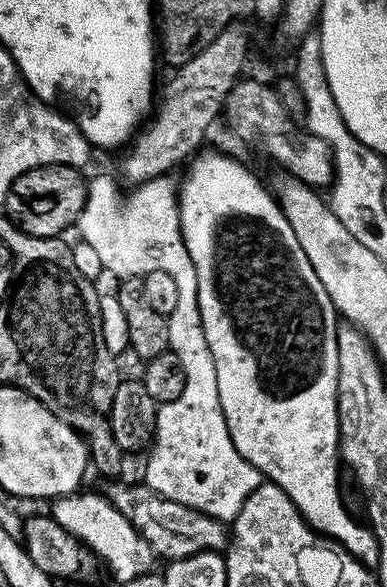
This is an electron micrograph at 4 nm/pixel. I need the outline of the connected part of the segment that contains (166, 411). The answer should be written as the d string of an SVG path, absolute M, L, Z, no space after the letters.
M110 176L89 178L88 200L82 209L78 224L79 238L86 245L90 245L90 249L98 252L107 274L116 275L115 277L143 277L157 271L170 273L171 279L174 280L178 289L178 302L174 313L166 316L170 329L168 346L178 357L178 361L182 361L182 370L186 373L186 389L182 389L182 397L157 406L156 437L147 452L148 464L144 467L142 479L155 495L178 501L215 519L231 521L242 509L246 497L250 497L250 493L254 493L254 489L260 486L262 476L254 464L246 461L238 453L238 449L234 449L234 441L230 437L230 429L226 425L226 417L218 401L218 373L214 369L210 345L206 345L206 333L202 329L202 317L198 309L198 273L194 273L194 261L190 261L190 253L182 237L178 187L170 180L168 177L149 179L147 183L133 186L132 192L123 199L119 185Z

